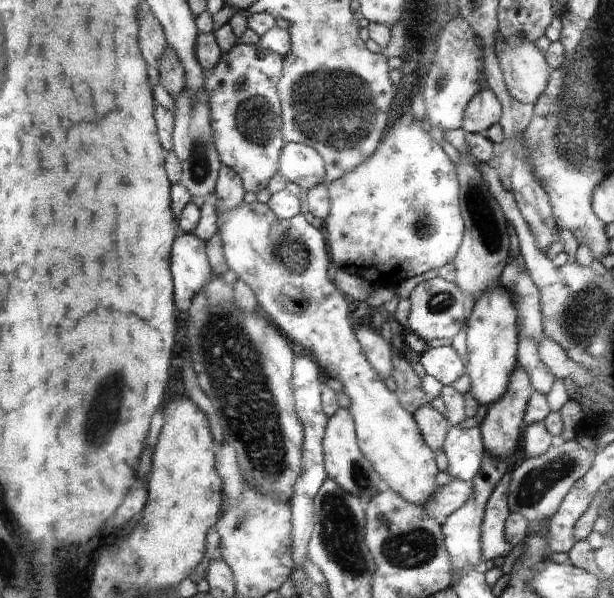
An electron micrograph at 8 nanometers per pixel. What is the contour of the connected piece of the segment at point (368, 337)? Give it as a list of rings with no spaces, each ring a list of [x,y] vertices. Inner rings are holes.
[[[368,327],[358,329],[358,341],[365,357],[381,377],[392,376],[392,355],[394,349],[385,339],[382,339],[376,330]]]

